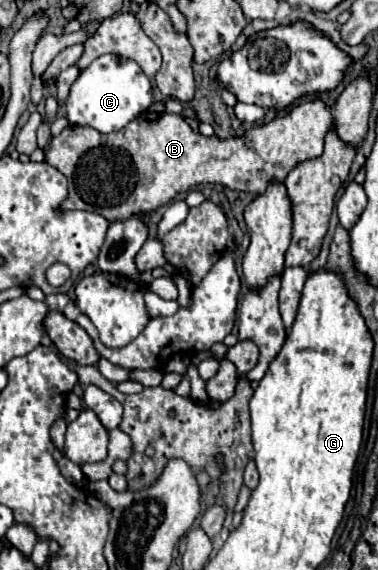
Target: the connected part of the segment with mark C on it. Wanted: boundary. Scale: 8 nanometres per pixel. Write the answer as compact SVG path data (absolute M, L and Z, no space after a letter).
M104 54L96 58L86 70L80 72L70 88L66 100L66 118L70 124L90 126L98 132L116 132L124 128L138 114L146 112L152 104L152 84L148 76L136 66L136 62L120 62L114 54Z

